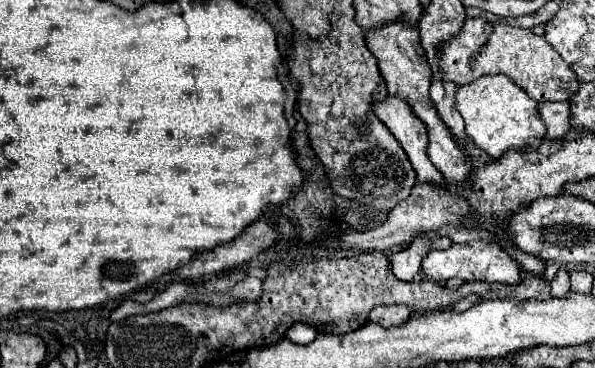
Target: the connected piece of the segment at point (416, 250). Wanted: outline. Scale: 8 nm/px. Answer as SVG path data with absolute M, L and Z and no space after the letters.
M440 237L438 241L430 239L416 239L408 249L402 249L390 257L392 271L400 281L412 281L414 275L420 271L420 261L432 249L448 249L452 241L448 237Z

